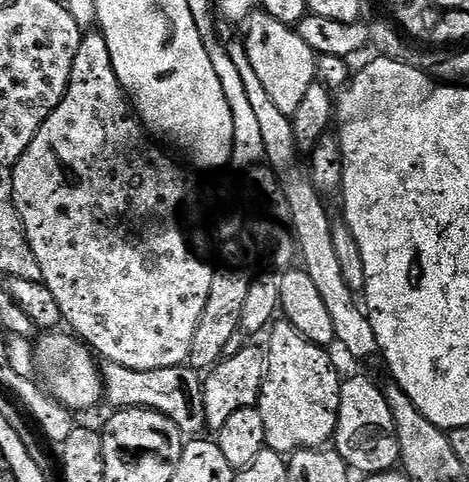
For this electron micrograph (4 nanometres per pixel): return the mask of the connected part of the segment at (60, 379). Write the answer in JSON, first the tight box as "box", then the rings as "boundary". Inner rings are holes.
{"box":[33,332,105,412],"boundary":[[[45,332],[36,339],[33,351],[37,365],[36,377],[45,394],[71,412],[89,410],[102,405],[105,383],[101,381],[101,366],[92,350],[72,332]]]}

